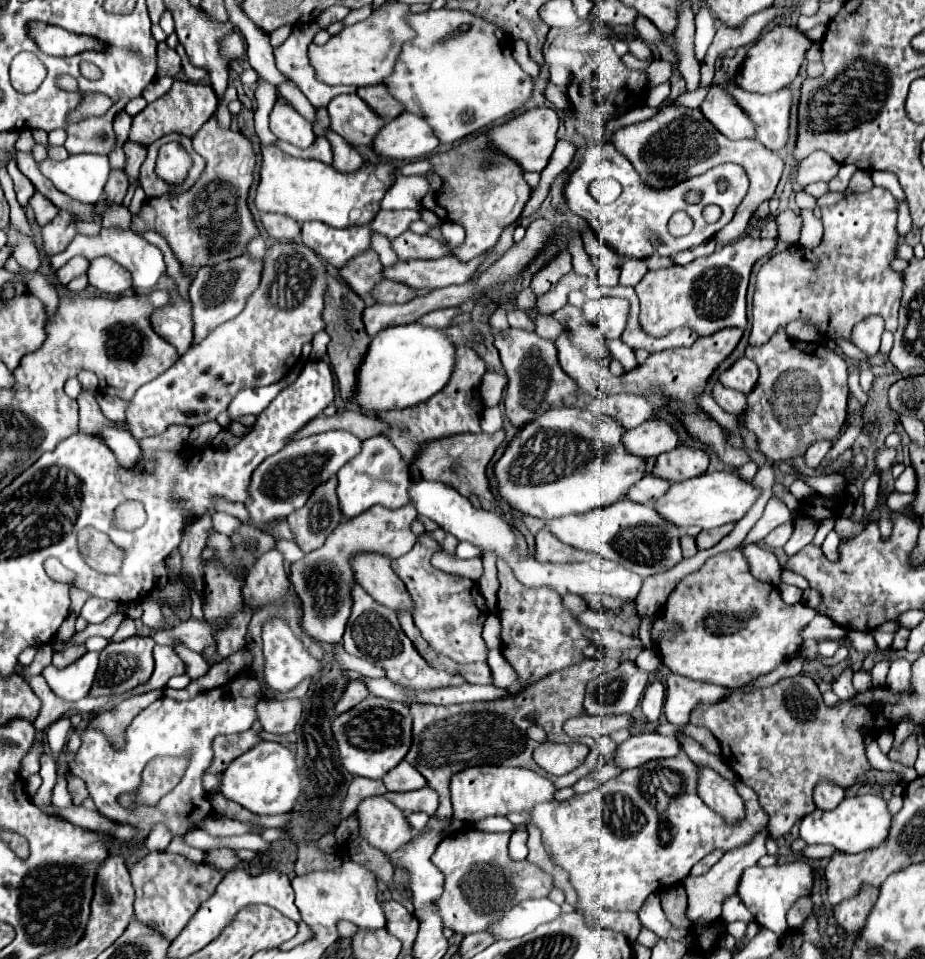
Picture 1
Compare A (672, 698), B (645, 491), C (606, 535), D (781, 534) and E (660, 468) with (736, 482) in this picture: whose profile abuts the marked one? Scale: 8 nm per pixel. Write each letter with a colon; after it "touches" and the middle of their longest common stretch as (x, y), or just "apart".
A: apart
B: touches (662, 495)
C: touches (665, 519)
D: apart
E: touches (688, 479)

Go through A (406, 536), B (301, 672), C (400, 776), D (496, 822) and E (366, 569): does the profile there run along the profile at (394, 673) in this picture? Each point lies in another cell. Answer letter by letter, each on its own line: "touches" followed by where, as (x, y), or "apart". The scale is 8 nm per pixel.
A: touches (350, 611)
B: apart
C: apart
D: apart
E: touches (376, 601)

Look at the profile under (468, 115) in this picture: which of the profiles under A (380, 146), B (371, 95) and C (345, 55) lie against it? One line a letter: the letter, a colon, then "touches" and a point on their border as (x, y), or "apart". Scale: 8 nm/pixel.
A: touches (426, 124)
B: touches (393, 97)
C: touches (401, 45)

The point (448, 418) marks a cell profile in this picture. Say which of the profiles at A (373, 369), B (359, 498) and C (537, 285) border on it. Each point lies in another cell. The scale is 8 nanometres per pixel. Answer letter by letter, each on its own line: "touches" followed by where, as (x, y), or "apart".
A: touches (432, 395)
B: touches (401, 455)
C: apart

